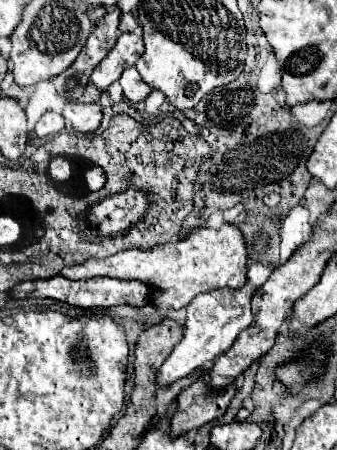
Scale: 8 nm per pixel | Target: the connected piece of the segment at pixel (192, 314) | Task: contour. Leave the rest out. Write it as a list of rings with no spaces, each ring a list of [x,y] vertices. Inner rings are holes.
[[[245,283],[239,291],[237,289],[217,289],[217,291],[209,291],[209,293],[199,293],[189,303],[187,315],[189,315],[189,319],[183,327],[181,343],[171,351],[171,355],[165,359],[165,363],[159,367],[159,371],[155,375],[155,383],[159,387],[167,387],[167,385],[187,377],[195,369],[215,361],[217,355],[225,353],[225,349],[229,349],[229,345],[233,345],[237,335],[243,329],[247,329],[253,321],[251,285]]]

